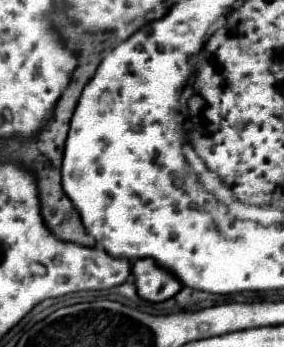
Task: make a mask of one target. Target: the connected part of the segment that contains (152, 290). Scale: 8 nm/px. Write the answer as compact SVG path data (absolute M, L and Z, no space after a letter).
M138 259L132 265L134 285L142 299L158 303L174 297L182 285L176 277L172 277L168 271L160 269L152 259Z

